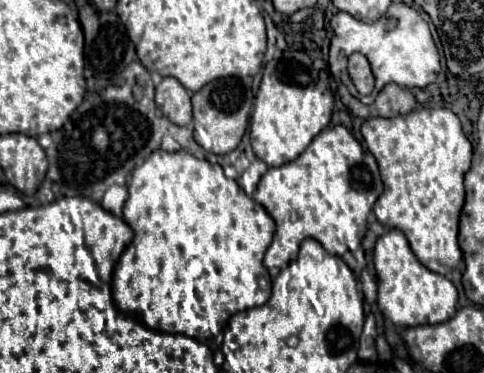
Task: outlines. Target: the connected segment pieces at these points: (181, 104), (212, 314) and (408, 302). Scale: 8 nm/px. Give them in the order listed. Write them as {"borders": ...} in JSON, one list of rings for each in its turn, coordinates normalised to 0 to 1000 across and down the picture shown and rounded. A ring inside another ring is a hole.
{"borders":[[[[339,209],[322,231],[322,279],[343,316],[368,338],[397,332],[397,284],[393,247],[360,209]]],[[[331,397],[331,402],[314,408],[310,424],[289,450],[285,445],[277,450],[273,477],[264,488],[264,520],[269,525],[256,547],[256,590],[277,617],[277,643],[252,676],[252,686],[248,686],[248,697],[244,697],[236,721],[236,745],[231,745],[236,810],[260,847],[285,853],[298,874],[306,874],[314,885],[326,885],[326,890],[380,895],[380,901],[393,901],[409,917],[426,917],[430,901],[450,901],[463,885],[475,847],[483,847],[488,836],[517,831],[517,826],[529,826],[529,820],[541,820],[541,815],[554,810],[558,783],[562,783],[562,751],[558,751],[558,735],[545,718],[541,697],[545,697],[545,676],[558,660],[562,633],[566,633],[566,590],[533,542],[525,542],[521,531],[512,531],[504,520],[504,509],[488,493],[488,483],[475,483],[475,477],[463,472],[455,440],[438,445],[430,429],[421,429],[421,424],[409,429],[409,424],[401,424],[397,413],[388,413],[380,402],[376,408],[339,408]]],[[[810,611],[777,643],[773,718],[781,761],[781,826],[818,874],[855,869],[909,869],[938,847],[946,783],[930,751],[888,729],[851,681],[831,617]]]]}

